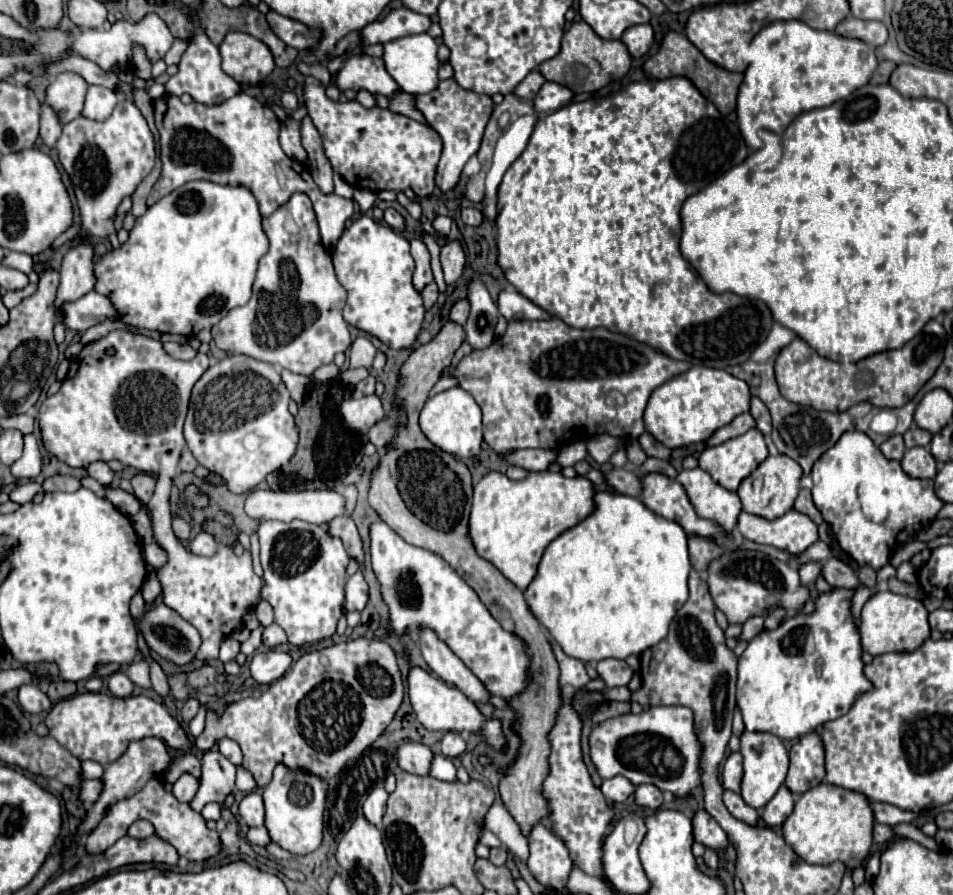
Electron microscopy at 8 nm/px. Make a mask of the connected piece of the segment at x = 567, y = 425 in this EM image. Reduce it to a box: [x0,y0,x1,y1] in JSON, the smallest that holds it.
[443,318,689,452]

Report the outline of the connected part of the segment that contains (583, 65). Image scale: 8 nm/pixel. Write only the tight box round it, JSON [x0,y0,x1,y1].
[539,20,631,94]

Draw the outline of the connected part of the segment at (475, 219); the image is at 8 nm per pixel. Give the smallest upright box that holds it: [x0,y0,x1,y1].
[461,206,483,226]

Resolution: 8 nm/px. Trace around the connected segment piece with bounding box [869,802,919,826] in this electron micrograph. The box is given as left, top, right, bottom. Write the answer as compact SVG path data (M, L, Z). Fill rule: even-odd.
M871 802L869 804L871 810L873 810L873 818L881 824L899 824L899 822L913 822L915 818L919 818L917 814L913 812L907 812L907 810L901 810L901 808L895 808L891 804L881 804L881 802Z

